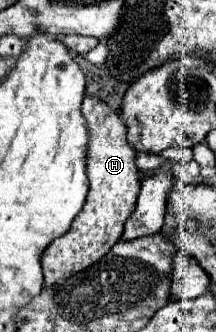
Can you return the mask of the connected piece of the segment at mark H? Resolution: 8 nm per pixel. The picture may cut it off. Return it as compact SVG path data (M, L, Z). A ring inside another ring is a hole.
M85 95L83 115L91 131L87 159L87 177L91 187L85 207L75 217L71 229L65 235L57 237L41 255L45 285L63 283L63 279L71 277L73 273L97 263L113 247L113 243L121 239L123 225L133 213L141 189L141 177L135 165L137 151L127 143L127 127L121 121L121 115L95 95Z

